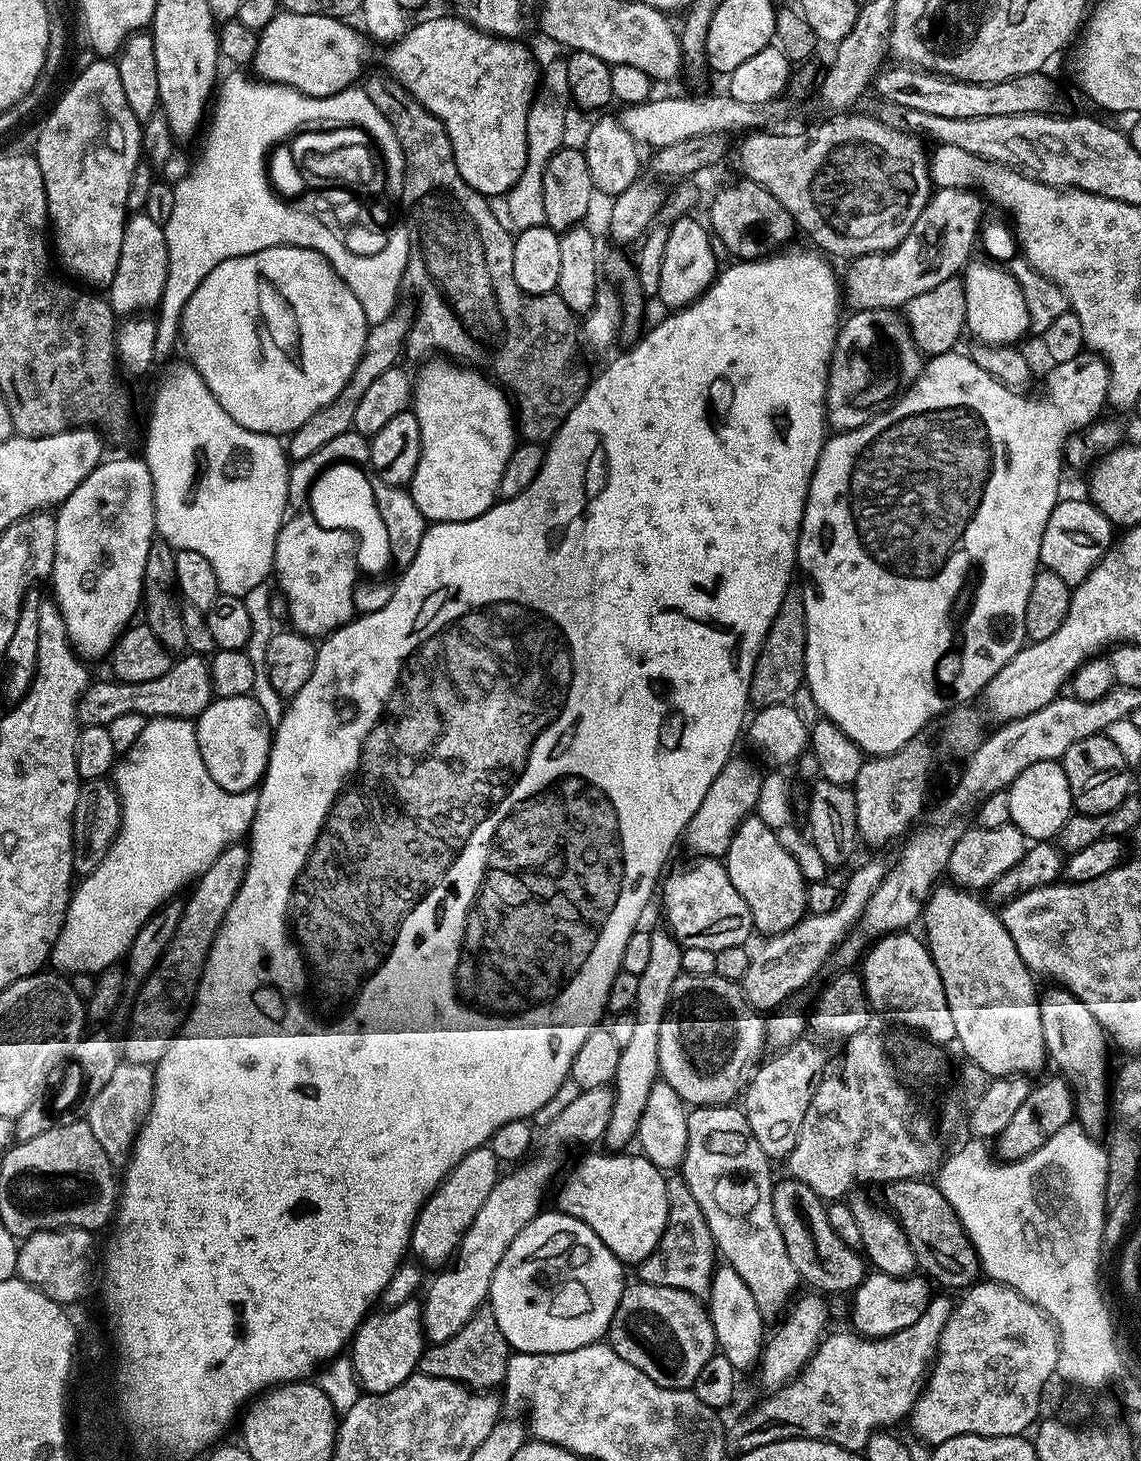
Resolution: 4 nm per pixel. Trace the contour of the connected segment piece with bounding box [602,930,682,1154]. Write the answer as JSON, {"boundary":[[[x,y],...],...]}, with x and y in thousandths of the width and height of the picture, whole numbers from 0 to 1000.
{"boundary":[[[585,637],[572,637],[570,642],[570,656],[566,664],[563,664],[563,667],[559,668],[559,683],[554,693],[556,706],[552,714],[543,718],[542,724],[538,740],[540,751],[528,781],[528,785],[534,789],[546,789],[551,785],[550,782],[557,780],[559,768],[563,768],[563,760],[566,760],[566,752],[570,752],[570,746],[578,736],[577,708],[580,708],[580,697],[585,691],[587,678],[591,678],[591,672],[598,667],[597,661],[598,650],[589,641],[589,639]]]}

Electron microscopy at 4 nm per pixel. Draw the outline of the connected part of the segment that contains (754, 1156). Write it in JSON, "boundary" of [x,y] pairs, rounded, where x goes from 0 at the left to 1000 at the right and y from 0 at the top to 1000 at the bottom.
{"boundary":[[[610,757],[603,762],[603,781],[601,782],[601,790],[598,797],[598,804],[601,812],[605,812],[605,817],[615,825],[615,831],[619,831],[619,839],[622,839],[622,845],[628,851],[628,856],[633,860],[634,864],[639,865],[654,877],[657,886],[661,886],[661,891],[664,891],[664,897],[670,902],[683,901],[688,897],[689,893],[699,886],[698,881],[702,881],[703,877],[699,869],[696,869],[696,864],[692,864],[692,858],[689,858],[689,850],[685,850],[685,842],[682,842],[682,836],[678,834],[678,823],[677,822],[677,815],[678,812],[678,804],[675,797],[675,792],[664,784],[664,779],[657,773],[657,768],[654,768],[651,760],[645,757]]]}

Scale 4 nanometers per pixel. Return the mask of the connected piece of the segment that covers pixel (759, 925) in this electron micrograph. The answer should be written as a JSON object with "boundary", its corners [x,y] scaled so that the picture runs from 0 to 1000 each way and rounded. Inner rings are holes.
{"boundary":[[[656,559],[642,571],[636,593],[643,609],[647,609],[647,612],[654,615],[654,620],[657,620],[659,634],[663,639],[670,638],[670,641],[685,639],[705,629],[708,624],[708,605],[699,589],[682,576],[680,567],[671,565],[666,559]]]}

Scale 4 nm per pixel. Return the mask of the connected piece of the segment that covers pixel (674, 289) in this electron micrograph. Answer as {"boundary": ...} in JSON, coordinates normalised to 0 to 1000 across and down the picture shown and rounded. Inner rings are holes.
{"boundary":[[[606,147],[588,151],[584,163],[584,172],[580,173],[580,191],[577,192],[577,205],[585,212],[600,211],[611,205],[629,188],[629,180],[622,171],[622,159]]]}

